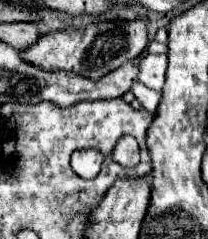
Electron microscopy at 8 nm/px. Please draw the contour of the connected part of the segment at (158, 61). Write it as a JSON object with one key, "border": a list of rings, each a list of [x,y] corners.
{"border":[[[147,54],[139,62],[139,82],[147,88],[161,90],[165,84],[167,54]]]}

